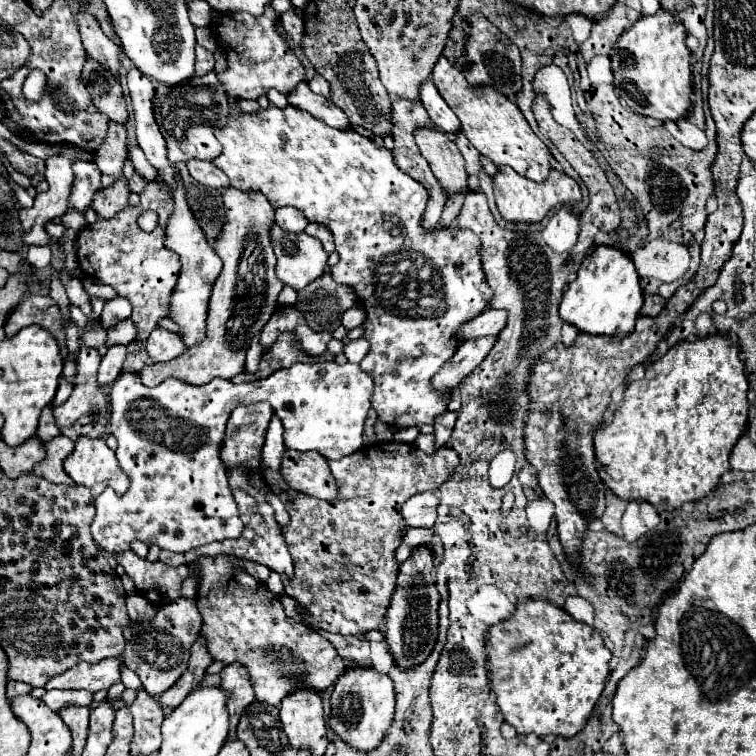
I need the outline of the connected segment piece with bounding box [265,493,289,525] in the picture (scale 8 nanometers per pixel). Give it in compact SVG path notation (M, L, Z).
M267 493L265 499L267 499L267 501L271 503L271 507L275 509L275 521L277 521L279 525L287 525L287 523L289 523L289 515L287 515L287 511L285 511L285 505L279 501L279 497L273 495L273 493Z

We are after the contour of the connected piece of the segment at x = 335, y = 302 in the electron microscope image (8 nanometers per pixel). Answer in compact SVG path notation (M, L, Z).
M323 273L317 281L311 281L299 291L297 309L301 311L305 323L313 331L335 331L341 325L341 317L347 309L357 303L353 289L347 285L337 285L331 273Z

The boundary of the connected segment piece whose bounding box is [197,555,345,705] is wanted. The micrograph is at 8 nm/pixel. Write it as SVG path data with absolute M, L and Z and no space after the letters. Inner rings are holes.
M217 555L217 557L201 557L197 559L197 563L201 569L197 605L203 617L201 635L207 637L209 653L213 655L213 659L223 661L225 665L235 661L243 663L249 669L251 685L259 701L279 705L287 693L293 693L295 689L301 687L313 687L317 691L325 691L329 685L337 681L341 673L345 673L345 661L337 655L335 647L327 639L323 639L315 629L287 617L279 597L273 595L265 587L265 583L259 583L243 569L243 559L237 559L233 555Z

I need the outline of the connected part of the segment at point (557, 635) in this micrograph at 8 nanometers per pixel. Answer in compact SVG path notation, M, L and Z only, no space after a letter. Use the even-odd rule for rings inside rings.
M527 599L527 601L519 601L519 603L517 603L517 609L511 613L509 619L499 621L497 625L489 627L489 641L487 641L487 643L493 647L493 653L489 655L489 663L491 663L489 685L491 685L491 691L495 693L495 703L497 703L497 707L501 709L503 719L505 719L509 725L513 725L515 731L519 731L519 735L535 733L537 737L545 737L545 735L573 737L573 735L577 735L577 733L585 727L585 723L587 723L587 719L589 719L589 715L591 715L591 711L593 711L593 707L595 707L599 695L601 695L603 689L605 689L607 677L609 677L611 651L605 647L605 641L603 641L603 637L599 635L599 631L595 631L593 627L589 627L589 625L585 625L585 623L573 619L565 609L553 605L553 603L545 601L545 599Z

